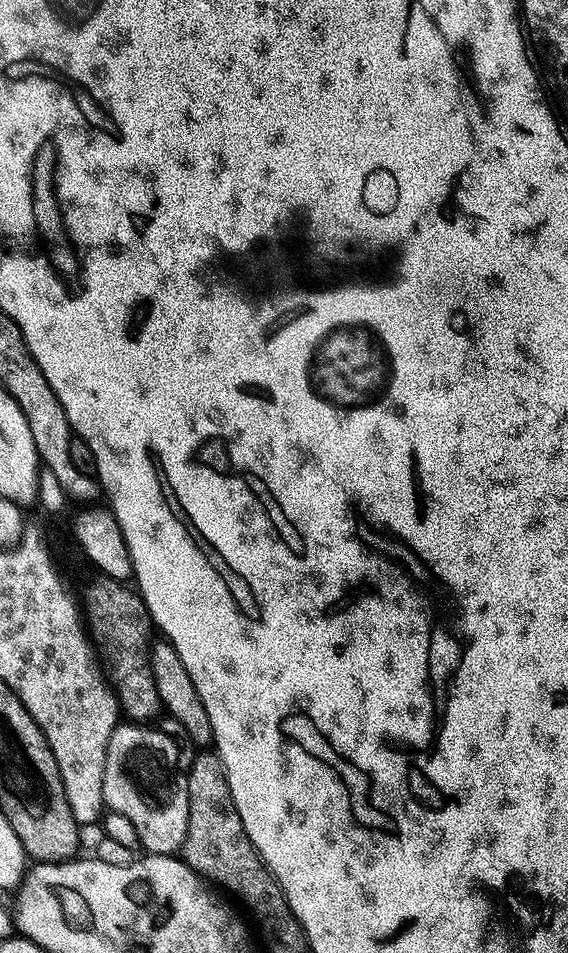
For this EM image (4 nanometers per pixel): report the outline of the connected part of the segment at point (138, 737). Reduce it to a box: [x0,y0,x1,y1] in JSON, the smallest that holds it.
[102,722,188,856]

